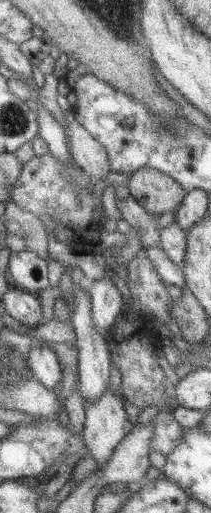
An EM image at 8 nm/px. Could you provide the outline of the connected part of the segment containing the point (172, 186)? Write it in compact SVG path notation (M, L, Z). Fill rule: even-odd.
M147 167L133 171L126 187L130 197L155 218L176 210L186 192L171 177Z

